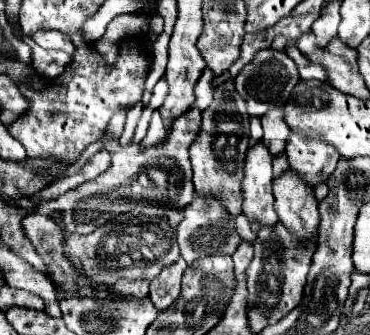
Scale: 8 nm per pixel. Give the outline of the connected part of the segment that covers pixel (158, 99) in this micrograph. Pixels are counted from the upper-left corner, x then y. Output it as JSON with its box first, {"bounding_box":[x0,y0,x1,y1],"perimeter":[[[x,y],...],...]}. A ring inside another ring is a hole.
{"bounding_box":[142,77,168,115],"perimeter":[[[162,77],[154,86],[152,97],[147,107],[143,109],[142,115],[152,115],[155,109],[160,108],[165,101],[168,90],[167,81]]]}

